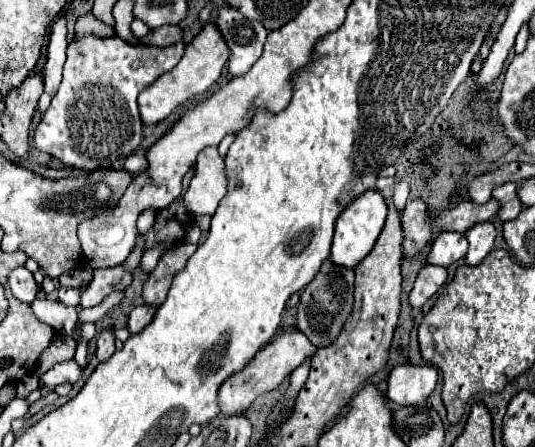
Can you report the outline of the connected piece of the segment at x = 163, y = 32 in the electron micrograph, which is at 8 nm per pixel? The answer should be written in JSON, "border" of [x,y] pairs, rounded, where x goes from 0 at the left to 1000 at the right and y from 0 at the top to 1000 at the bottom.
{"border":[[[303,56],[295,65],[284,65],[277,78],[269,78],[262,96],[303,105],[303,101],[321,101],[321,96],[340,92],[340,78],[344,69],[336,65],[336,56]]]}

